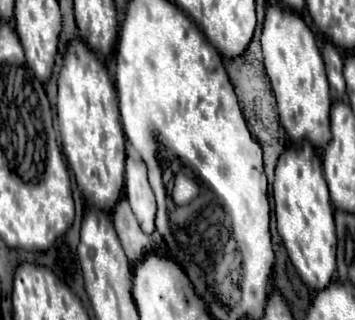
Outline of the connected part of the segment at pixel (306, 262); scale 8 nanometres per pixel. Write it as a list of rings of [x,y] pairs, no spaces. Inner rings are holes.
[[[308,142],[300,148],[286,148],[276,164],[274,214],[276,228],[288,250],[288,256],[310,290],[326,288],[336,276],[336,230],[334,210],[328,200],[328,186],[324,184],[322,162]]]

